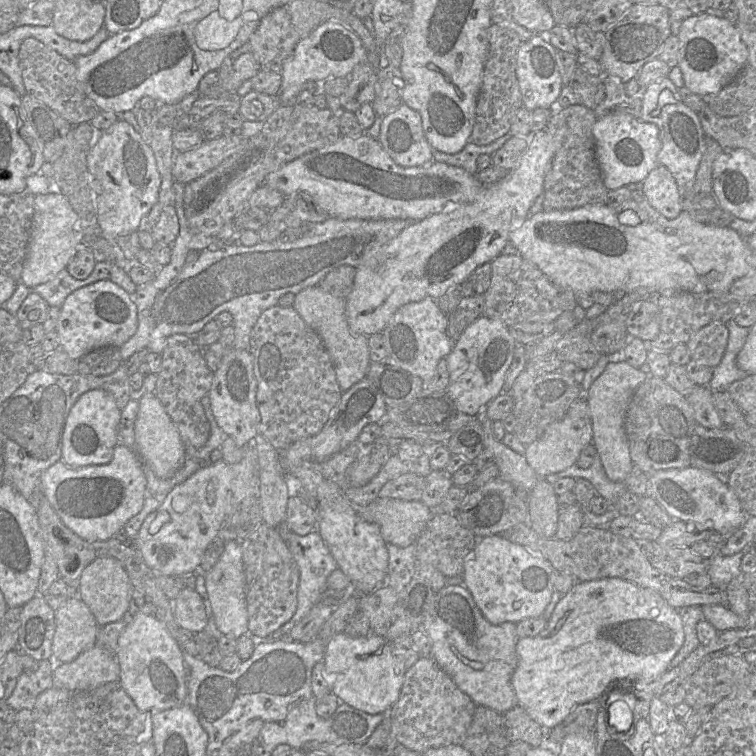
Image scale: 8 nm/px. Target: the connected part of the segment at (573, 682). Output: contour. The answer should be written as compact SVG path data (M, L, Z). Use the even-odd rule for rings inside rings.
M617 577L576 581L555 606L550 618L547 620L546 627L536 636L519 638L517 641L517 665L511 682L518 705L524 708L529 716L537 721L545 730L552 729L560 724L576 706L593 700L603 700L607 696L608 690L615 685L622 685L629 690L638 690L653 682L669 669L670 663L682 647L684 639L683 622L679 610L671 607L656 591L640 587L631 581Z

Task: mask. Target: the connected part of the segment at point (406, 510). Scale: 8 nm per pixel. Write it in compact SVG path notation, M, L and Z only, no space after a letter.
M376 498L368 506L353 503L355 511L366 521L380 527L385 542L407 547L416 542L433 516L421 501Z

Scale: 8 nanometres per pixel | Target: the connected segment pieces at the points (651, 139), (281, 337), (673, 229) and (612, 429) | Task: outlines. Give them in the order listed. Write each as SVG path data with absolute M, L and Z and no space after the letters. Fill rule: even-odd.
M608 114L595 121L592 134L595 157L602 174L603 184L608 191L626 186L629 183L642 182L649 172L659 165L657 155L662 144L659 129L653 123L644 122L629 114Z
M277 304L264 310L259 316L251 332L248 350L253 356L253 371L257 380L256 404L261 417L258 433L279 451L318 434L343 394L332 360L320 336L292 306L281 307Z
M645 197L639 201L629 199L617 206L591 204L569 210L542 210L527 217L526 220L510 234L509 244L513 245L518 254L524 259L534 263L552 283L559 287L570 289L576 295L591 294L594 291L628 293L639 287L653 289L660 295L672 294L680 291L693 293L722 292L728 290L735 280L745 276L749 272L748 257L753 252L748 246L746 239L731 227L701 223L685 210L682 210L676 218L668 219L652 208Z
M622 360L609 362L603 373L592 383L587 403L592 420L592 444L597 450L608 478L615 482L625 481L633 462L625 430L625 413L632 395L648 375Z

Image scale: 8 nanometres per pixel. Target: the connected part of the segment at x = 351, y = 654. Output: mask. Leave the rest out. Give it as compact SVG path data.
M344 632L333 636L325 646L322 660L325 679L330 691L340 703L346 703L357 710L370 714L382 713L399 699L406 668L402 658L397 658L389 642L377 634L352 638Z

